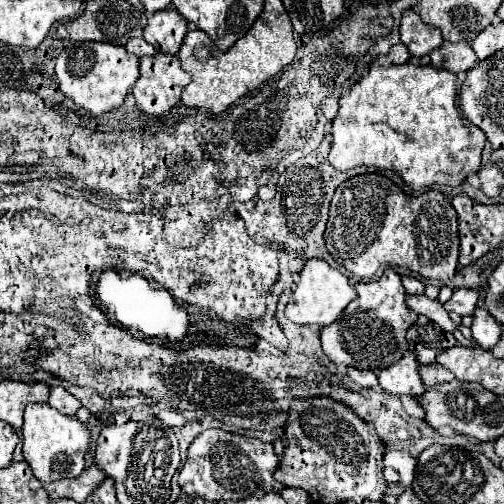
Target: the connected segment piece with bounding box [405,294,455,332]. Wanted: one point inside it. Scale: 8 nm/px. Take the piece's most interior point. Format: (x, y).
(422, 304)

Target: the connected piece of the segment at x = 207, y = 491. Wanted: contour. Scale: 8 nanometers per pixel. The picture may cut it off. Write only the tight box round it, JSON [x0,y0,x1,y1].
[179,428,283,500]

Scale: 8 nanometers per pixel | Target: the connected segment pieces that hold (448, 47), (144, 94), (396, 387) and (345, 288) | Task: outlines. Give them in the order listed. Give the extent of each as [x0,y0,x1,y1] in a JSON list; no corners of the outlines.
[[431,42,477,72],[133,52,191,116],[377,350,425,398],[285,258,355,326]]

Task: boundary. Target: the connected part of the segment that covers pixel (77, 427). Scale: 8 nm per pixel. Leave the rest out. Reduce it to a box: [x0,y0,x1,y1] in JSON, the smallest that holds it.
[23,404,89,482]

